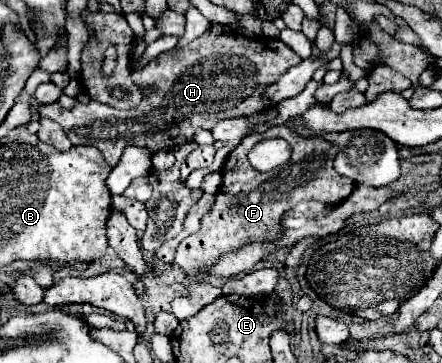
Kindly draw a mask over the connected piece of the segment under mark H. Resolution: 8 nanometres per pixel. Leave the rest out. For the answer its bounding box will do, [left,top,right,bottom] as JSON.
[40,24,302,166]

